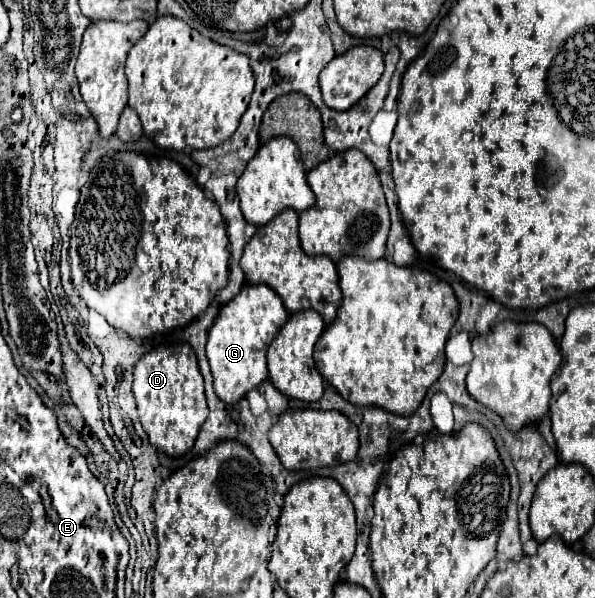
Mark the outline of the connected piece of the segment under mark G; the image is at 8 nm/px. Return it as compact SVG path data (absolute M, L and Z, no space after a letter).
M246 283L240 293L220 309L208 331L206 353L214 375L214 391L224 403L238 403L250 389L256 389L268 379L266 351L276 331L284 325L284 319L288 319L288 311L282 299L264 283Z

